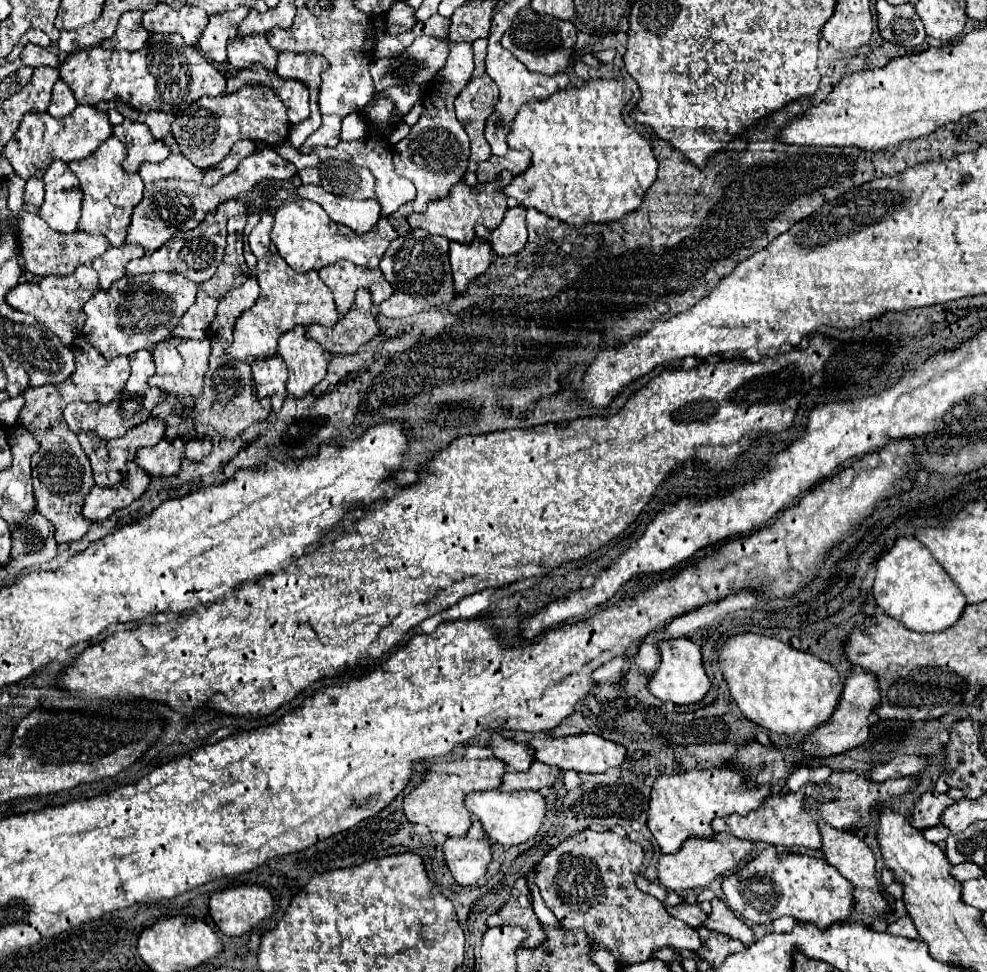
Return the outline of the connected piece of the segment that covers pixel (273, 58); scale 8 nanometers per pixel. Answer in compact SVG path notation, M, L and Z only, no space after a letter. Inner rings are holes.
M251 34L243 38L231 38L227 42L227 60L237 68L247 68L251 64L263 64L269 70L277 66L277 50L271 50L265 34Z

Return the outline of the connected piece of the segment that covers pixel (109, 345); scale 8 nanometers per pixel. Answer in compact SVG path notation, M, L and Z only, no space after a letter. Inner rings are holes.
M139 274L139 276L123 276L111 284L109 290L99 288L99 292L87 300L85 304L85 338L105 356L131 356L133 352L145 348L153 350L157 342L163 342L171 336L171 330L179 322L179 318L189 310L195 302L197 284L193 284L183 274Z

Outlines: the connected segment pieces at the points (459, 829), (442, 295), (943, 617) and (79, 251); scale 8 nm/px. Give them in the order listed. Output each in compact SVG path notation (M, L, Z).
M435 758L427 764L427 772L423 780L417 784L417 788L403 798L403 814L411 824L415 822L425 824L431 832L441 832L445 836L467 834L471 826L471 814L465 810L463 804L465 794L499 788L503 774L505 774L505 764L497 758L453 760L453 762Z
M409 230L405 236L393 240L381 258L381 272L393 286L393 296L381 304L381 314L391 318L405 318L417 312L427 312L433 306L451 302L455 298L451 264L449 264L449 240L443 236L427 234L425 230Z
M911 536L897 538L889 548L889 552L885 552L877 560L873 598L887 616L903 622L909 630L915 630L915 632L947 630L959 620L967 604L963 594L953 586L951 578L935 562L931 552Z
M14 172L7 177L8 200L10 211L8 221L14 224L18 230L19 246L21 246L21 258L29 272L37 276L49 276L49 274L71 274L81 264L91 264L93 258L101 256L103 250L109 248L107 238L103 234L83 234L81 230L70 234L56 232L38 215L23 210L23 200L26 181Z

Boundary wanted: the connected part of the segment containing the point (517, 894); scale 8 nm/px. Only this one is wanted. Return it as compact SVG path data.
M517 878L515 884L511 886L511 896L509 900L499 908L499 912L491 914L487 918L487 926L497 926L497 924L517 924L527 932L527 942L523 946L535 948L543 942L543 932L539 926L537 916L531 910L531 894L527 888L525 878Z

